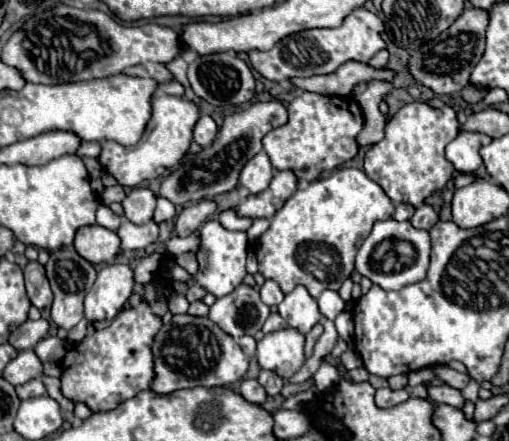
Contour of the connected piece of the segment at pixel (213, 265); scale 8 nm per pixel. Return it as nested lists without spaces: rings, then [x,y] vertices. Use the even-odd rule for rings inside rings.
[[[207,221],[201,231],[201,249],[197,253],[199,259],[199,273],[197,273],[197,283],[205,287],[209,293],[215,297],[223,297],[231,293],[235,287],[243,283],[243,277],[247,275],[245,271],[245,257],[247,257],[247,233],[243,231],[227,231],[221,227],[219,221]]]

